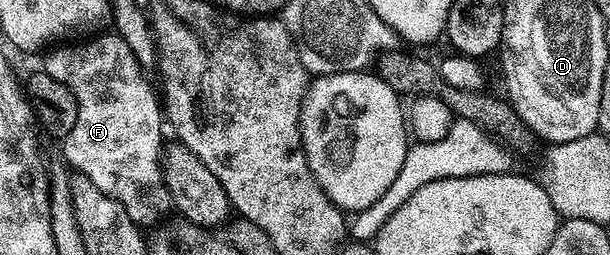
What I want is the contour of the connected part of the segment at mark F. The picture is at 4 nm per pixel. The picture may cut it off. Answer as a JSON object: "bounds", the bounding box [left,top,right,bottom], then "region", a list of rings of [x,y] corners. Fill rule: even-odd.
{"bounds":[44,31,171,223],"region":[[[106,31],[77,43],[62,43],[45,54],[44,71],[52,79],[60,79],[76,95],[78,114],[76,127],[61,142],[62,153],[71,165],[71,170],[84,174],[100,191],[114,197],[128,211],[133,221],[145,223],[154,217],[158,209],[171,204],[170,193],[162,181],[160,162],[162,160],[162,125],[164,129],[164,109],[159,94],[150,86],[148,78],[142,74],[143,62],[139,54],[119,37],[117,32]]]}

